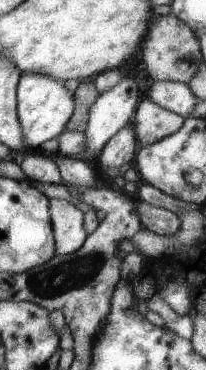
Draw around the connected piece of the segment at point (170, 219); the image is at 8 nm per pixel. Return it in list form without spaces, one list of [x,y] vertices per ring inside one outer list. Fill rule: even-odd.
[[[136,201],[140,222],[156,235],[174,236],[181,227],[180,219],[172,211]]]

